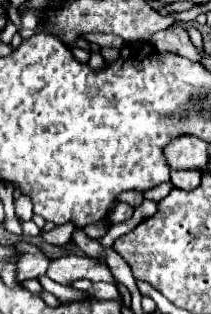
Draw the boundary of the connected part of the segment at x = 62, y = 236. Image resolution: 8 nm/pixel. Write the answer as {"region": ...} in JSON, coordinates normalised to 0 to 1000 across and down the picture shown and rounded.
{"region":[[[294,713],[294,720],[265,720],[256,732],[237,739],[199,739],[199,758],[256,783],[303,783],[332,771],[341,758],[341,739],[351,739],[351,713]]]}

